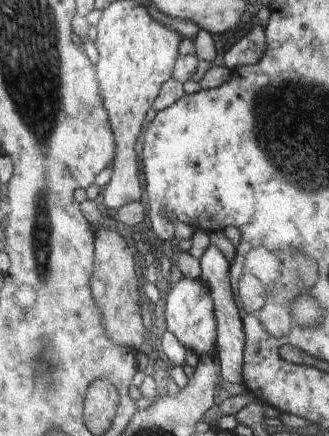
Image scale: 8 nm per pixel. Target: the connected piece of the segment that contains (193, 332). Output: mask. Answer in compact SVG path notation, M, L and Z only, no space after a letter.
M181 278L171 287L165 298L167 329L175 334L185 349L193 352L197 358L211 356L216 350L216 332L215 310L209 288L201 280L191 280L191 278Z

